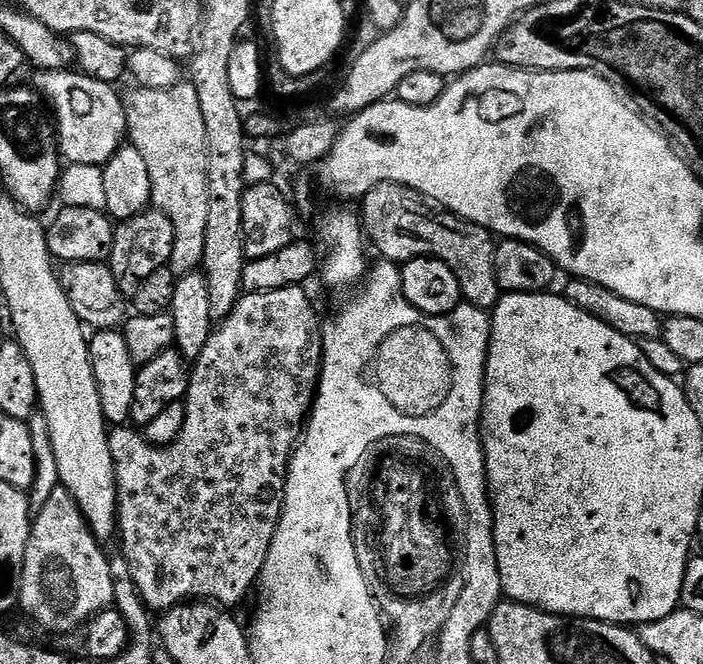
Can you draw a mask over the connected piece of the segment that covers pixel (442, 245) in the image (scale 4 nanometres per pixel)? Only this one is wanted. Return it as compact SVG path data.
M379 184L374 186L362 197L362 227L367 239L381 253L383 259L393 262L403 262L414 258L434 258L446 262L450 270L460 283L460 295L467 303L473 304L476 308L491 310L500 301L501 290L494 274L494 243L493 233L488 232L482 226L472 224L469 220L463 220L461 216L454 216L450 212L445 212L439 207L433 206L425 200L419 192L412 188L407 188L401 184Z

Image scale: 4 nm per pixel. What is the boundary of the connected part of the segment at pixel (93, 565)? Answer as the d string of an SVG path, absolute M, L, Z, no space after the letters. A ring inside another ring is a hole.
M63 488L54 490L50 494L46 506L42 506L32 521L32 533L26 546L26 558L22 570L22 590L20 591L19 607L24 608L28 616L40 628L48 632L75 633L84 627L92 617L96 616L105 608L113 607L114 604L114 582L112 576L112 565L109 553L104 553L101 541L90 530L78 502L68 491Z

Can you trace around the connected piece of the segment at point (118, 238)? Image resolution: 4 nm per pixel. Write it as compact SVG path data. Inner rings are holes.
M149 210L129 220L119 221L115 230L112 252L106 263L114 274L114 282L118 282L118 290L122 290L126 298L131 298L142 290L142 285L154 273L168 267L170 254L174 254L174 222L170 222L164 212Z

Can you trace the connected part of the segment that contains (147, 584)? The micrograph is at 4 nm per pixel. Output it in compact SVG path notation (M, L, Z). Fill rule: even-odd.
M300 286L270 290L258 294L241 295L236 309L213 331L206 350L194 361L188 381L186 397L186 422L182 434L172 444L154 446L132 426L116 426L108 433L110 454L116 464L116 493L118 494L118 540L124 543L122 555L130 566L132 580L140 591L140 597L149 609L163 614L170 608L185 602L211 602L217 606L240 604L257 587L260 571L270 554L270 542L276 533L280 515L284 509L284 483L288 481L288 464L302 439L306 417L311 413L312 402L316 399L316 388L320 385L320 367L324 361L324 338L322 320L312 309L312 300Z

